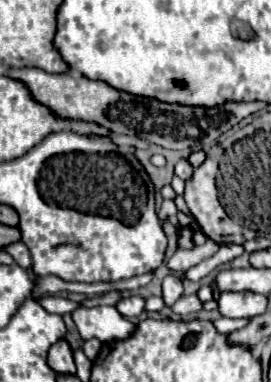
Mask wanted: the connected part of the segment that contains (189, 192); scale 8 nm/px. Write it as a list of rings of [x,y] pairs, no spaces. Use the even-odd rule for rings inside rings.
[[[214,149],[206,153],[206,161],[204,161],[198,169],[194,169],[194,175],[186,181],[184,199],[186,199],[186,205],[188,205],[188,209],[192,211],[196,223],[198,223],[200,231],[202,231],[206,237],[210,237],[212,241],[216,241],[218,245],[220,245],[220,243],[224,243],[224,245],[228,245],[228,243],[244,243],[244,235],[242,235],[242,231],[240,231],[240,225],[234,223],[234,221],[226,215],[224,207],[222,207],[220,201],[218,201],[218,189],[216,189],[218,161],[220,161],[220,153],[216,153]]]

